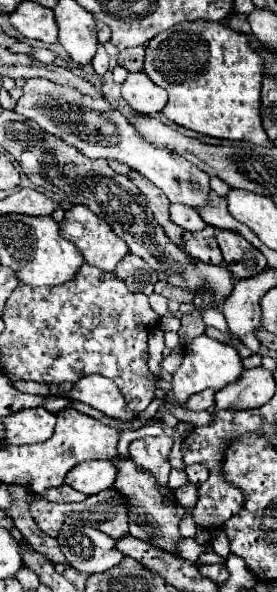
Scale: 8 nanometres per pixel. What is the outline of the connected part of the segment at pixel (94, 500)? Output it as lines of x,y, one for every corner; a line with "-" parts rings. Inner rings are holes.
115,487
105,489
103,493
89,495
89,497
85,497
85,501
79,501
79,503
51,503
51,501
37,497
37,501
29,509
31,509
31,517
37,521
39,529
51,537
55,537
59,533
61,523
73,523
79,527
95,527
95,529
107,533
109,537
113,537
115,541
123,539
123,535
129,533
129,529
127,529
127,499
123,499
123,495
119,495
119,491
115,491

